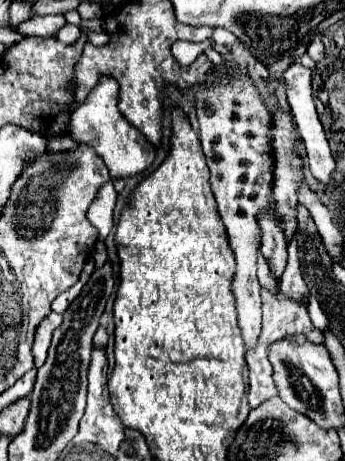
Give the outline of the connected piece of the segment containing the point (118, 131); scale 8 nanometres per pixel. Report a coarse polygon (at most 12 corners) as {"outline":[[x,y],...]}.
{"outline":[[102,76],[72,112],[70,138],[112,178],[144,172],[154,146],[118,110]]}

